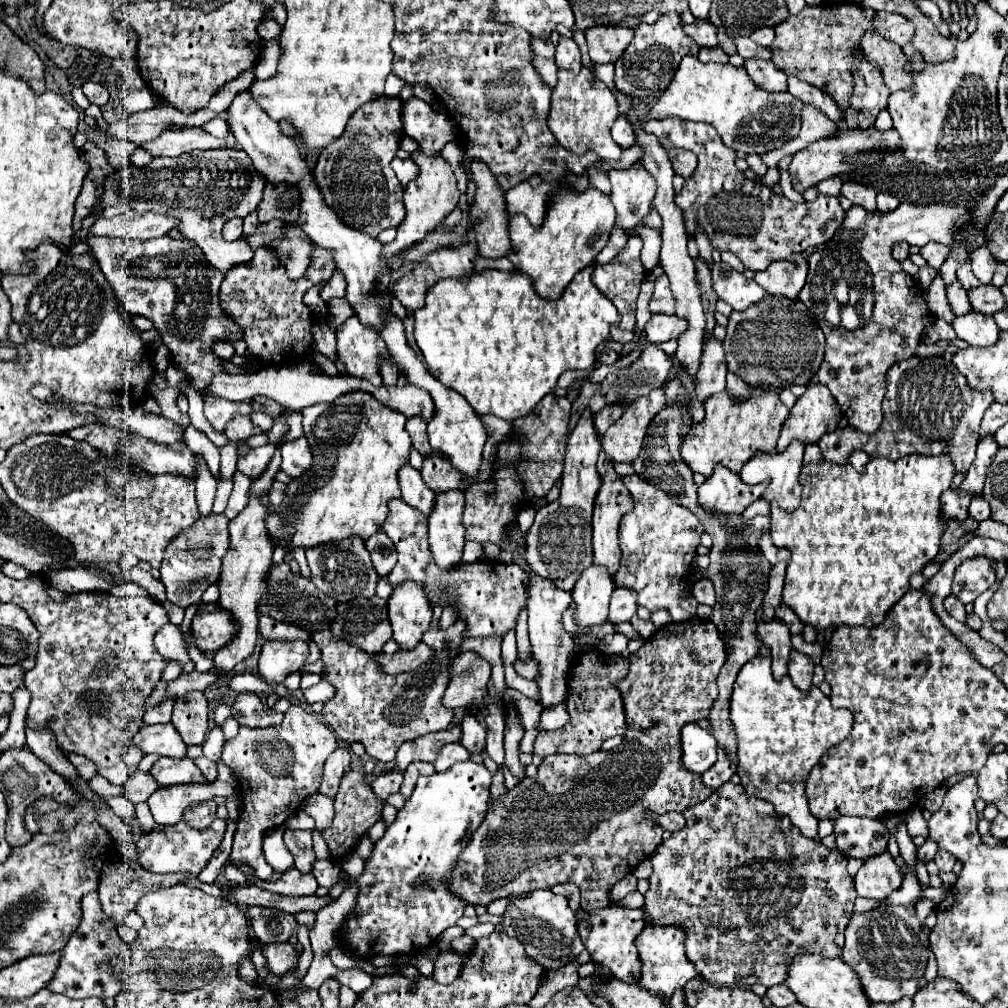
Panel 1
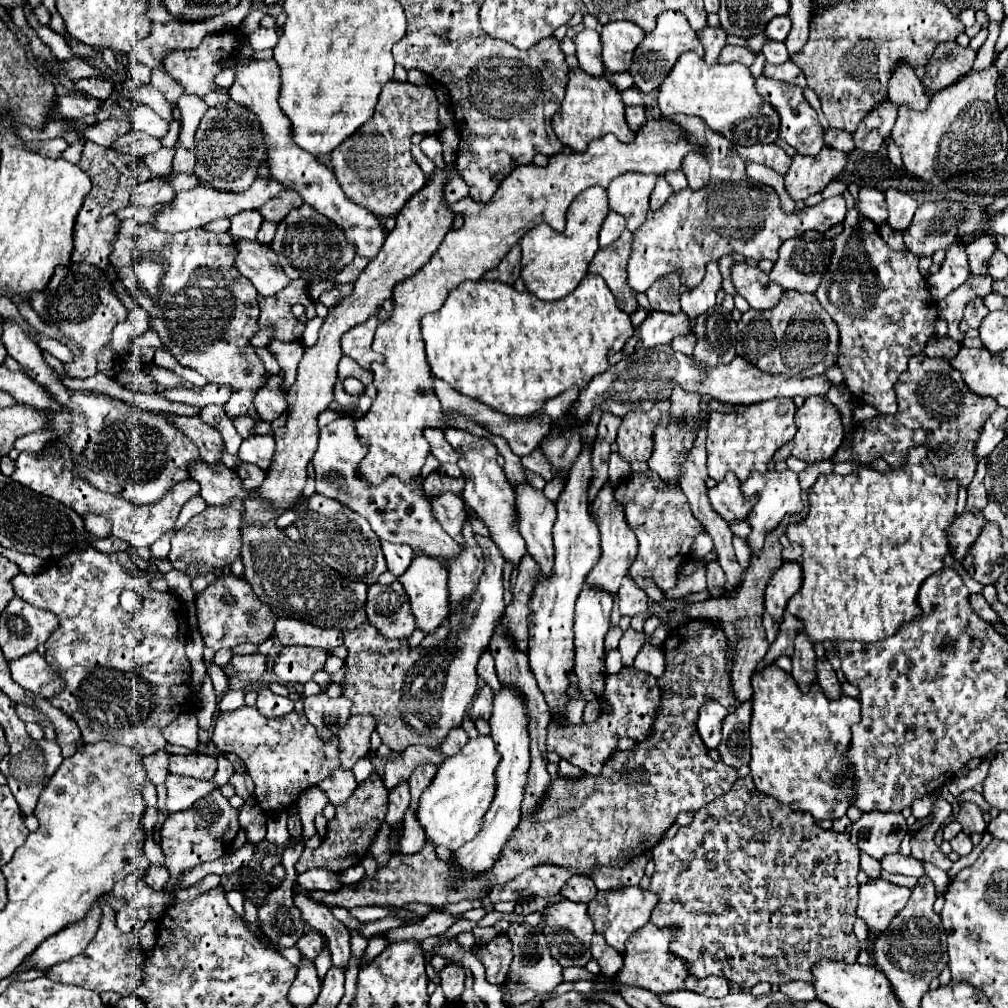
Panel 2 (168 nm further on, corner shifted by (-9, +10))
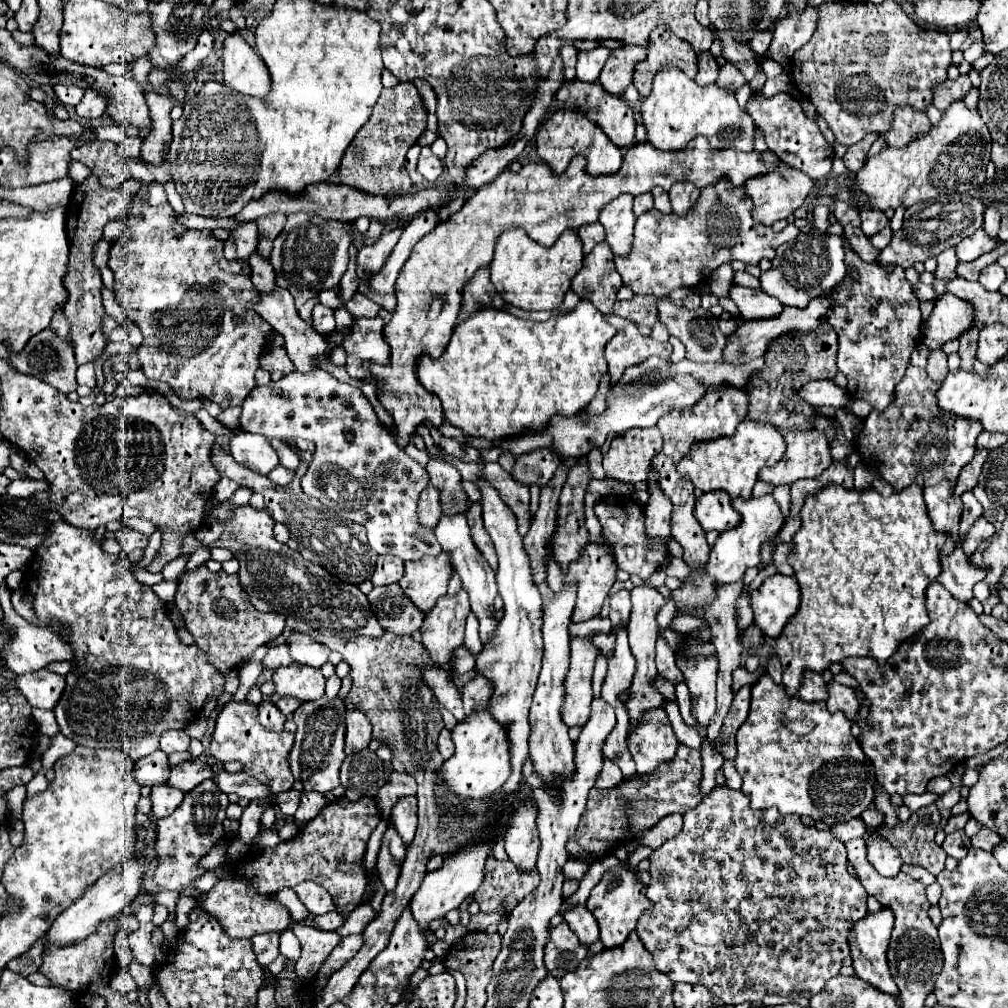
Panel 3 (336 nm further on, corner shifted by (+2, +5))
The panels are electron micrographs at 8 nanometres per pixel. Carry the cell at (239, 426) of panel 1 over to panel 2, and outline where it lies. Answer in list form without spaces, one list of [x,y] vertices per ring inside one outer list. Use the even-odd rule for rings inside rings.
[[[124,220],[116,234],[116,246],[110,254],[110,262],[116,266],[120,280],[126,284],[130,294],[138,298],[138,304],[150,314],[152,330],[158,332],[170,354],[182,366],[200,372],[208,382],[232,386],[234,392],[228,400],[230,418],[250,416],[256,422],[262,420],[256,412],[254,396],[262,386],[264,366],[250,346],[250,338],[258,332],[258,294],[248,278],[240,276],[234,268],[236,252],[232,248],[232,236],[228,232],[214,234],[204,230],[158,234],[148,224],[142,224],[142,230],[138,222]],[[142,256],[162,262],[166,266],[160,286],[162,300],[152,302],[152,296],[140,286],[134,266]],[[188,284],[194,286],[194,292],[180,292]],[[174,296],[176,300],[168,300]]]

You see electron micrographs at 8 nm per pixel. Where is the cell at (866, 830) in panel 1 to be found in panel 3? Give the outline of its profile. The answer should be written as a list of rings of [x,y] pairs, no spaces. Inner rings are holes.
[[[875,831],[867,833],[867,859],[883,877],[895,877],[903,865],[901,855],[889,845],[887,839],[879,837]]]

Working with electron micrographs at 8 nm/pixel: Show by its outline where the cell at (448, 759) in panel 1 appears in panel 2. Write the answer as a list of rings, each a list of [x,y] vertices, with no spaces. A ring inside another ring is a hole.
[[[458,726],[458,728],[450,730],[450,734],[446,736],[446,740],[444,740],[444,744],[442,744],[442,754],[444,754],[444,756],[452,756],[452,754],[456,754],[466,742],[468,742],[468,734],[466,734],[466,730],[464,730],[462,726]]]

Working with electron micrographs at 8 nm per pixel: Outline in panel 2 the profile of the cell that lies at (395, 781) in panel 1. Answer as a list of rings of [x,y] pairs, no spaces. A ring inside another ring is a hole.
[[[400,782],[396,788],[392,788],[388,792],[388,814],[386,814],[386,822],[390,824],[390,828],[400,828],[402,820],[404,820],[404,812],[410,806],[410,790],[406,782]]]

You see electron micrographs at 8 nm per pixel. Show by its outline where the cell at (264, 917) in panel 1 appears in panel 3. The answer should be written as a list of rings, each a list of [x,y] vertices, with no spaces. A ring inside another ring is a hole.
[[[263,933],[251,939],[253,953],[257,955],[257,963],[267,967],[279,955],[279,933]]]

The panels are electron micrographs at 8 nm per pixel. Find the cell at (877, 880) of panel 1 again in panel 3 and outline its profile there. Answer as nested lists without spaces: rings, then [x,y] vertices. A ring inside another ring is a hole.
[[[883,907],[879,913],[869,913],[867,917],[863,917],[851,931],[849,935],[849,945],[851,945],[851,957],[853,957],[853,969],[855,975],[863,981],[867,981],[869,985],[873,985],[875,989],[897,997],[897,985],[893,983],[891,971],[889,971],[889,963],[887,963],[887,945],[891,939],[891,929],[893,929],[893,913]]]

